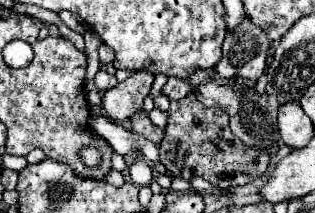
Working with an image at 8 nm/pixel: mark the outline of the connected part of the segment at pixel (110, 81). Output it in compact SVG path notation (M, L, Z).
M103 69L95 75L95 87L99 89L99 91L105 91L105 89L109 89L109 87L115 87L115 83L117 83L117 79L115 79L115 75L109 75L109 73L105 73Z

